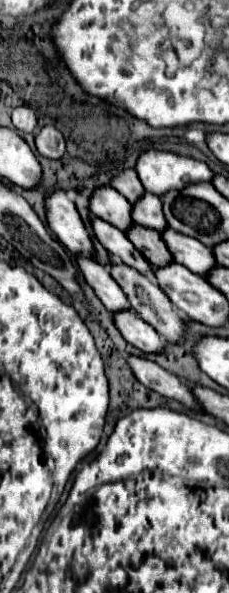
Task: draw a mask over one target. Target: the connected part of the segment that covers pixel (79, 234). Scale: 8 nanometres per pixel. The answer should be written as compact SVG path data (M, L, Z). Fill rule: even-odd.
M63 190L47 196L47 222L53 234L67 246L73 254L85 254L95 258L95 248L91 236L75 208L75 204L65 196Z

